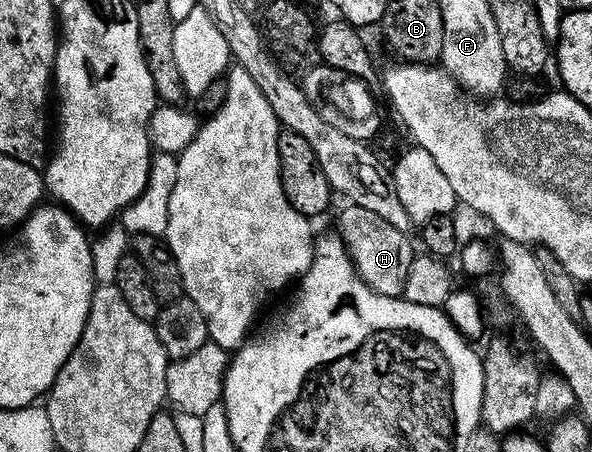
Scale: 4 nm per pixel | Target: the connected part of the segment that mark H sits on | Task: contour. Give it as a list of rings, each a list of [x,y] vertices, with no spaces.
[[[346,203],[345,209],[337,216],[336,235],[341,237],[349,251],[349,259],[363,283],[381,296],[400,297],[407,282],[408,270],[415,257],[413,244],[406,233],[395,230],[391,222],[383,222],[379,214],[363,210],[363,206]]]

